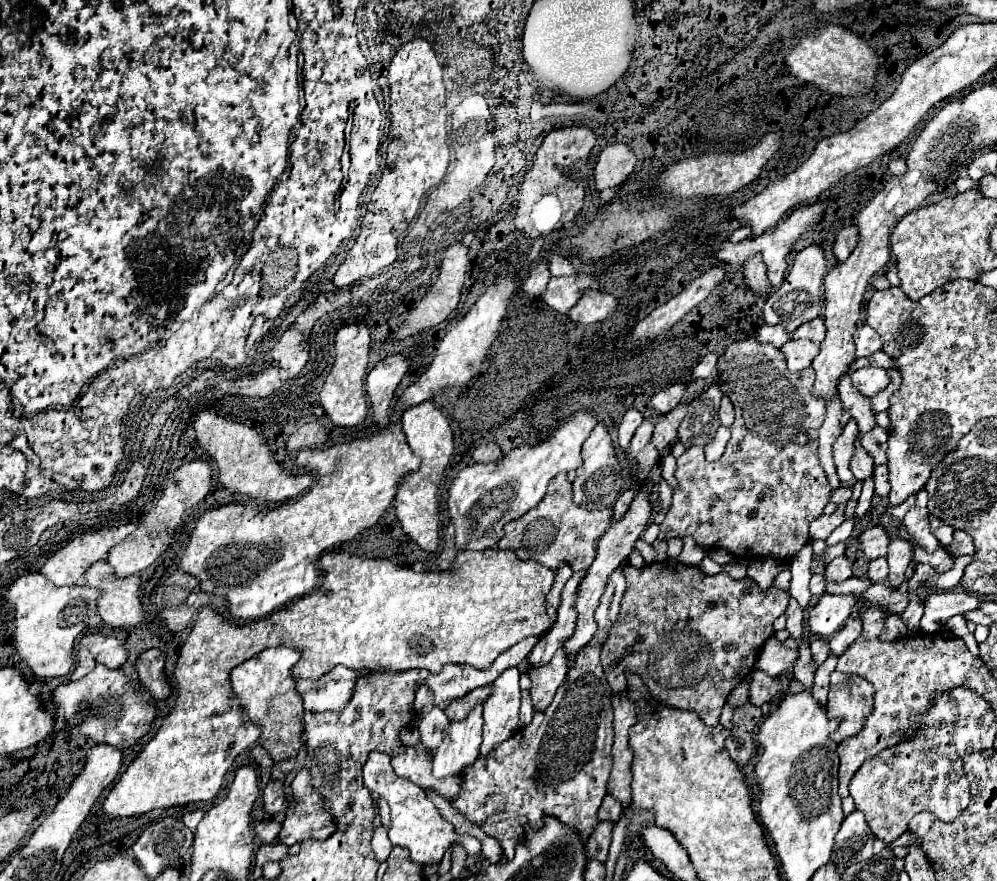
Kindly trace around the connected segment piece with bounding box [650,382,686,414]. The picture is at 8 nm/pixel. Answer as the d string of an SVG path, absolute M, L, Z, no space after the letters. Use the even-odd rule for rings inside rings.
M676 382L676 384L664 388L662 392L658 392L658 394L650 400L650 404L652 404L652 408L654 408L656 412L666 414L666 412L670 412L674 406L680 404L684 392L686 392L686 386L680 384L680 382Z

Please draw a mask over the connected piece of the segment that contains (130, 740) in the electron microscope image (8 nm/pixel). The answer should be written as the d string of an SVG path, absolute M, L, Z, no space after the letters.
M98 664L90 674L76 682L62 684L54 690L54 706L58 708L58 714L64 716L64 720L70 726L76 726L84 736L92 738L98 744L110 744L116 748L132 748L138 744L140 738L144 738L150 732L150 724L154 722L158 710L156 706L146 700L144 696L150 696L146 688L138 692L130 680L126 680L126 674L122 668L106 668L104 664Z

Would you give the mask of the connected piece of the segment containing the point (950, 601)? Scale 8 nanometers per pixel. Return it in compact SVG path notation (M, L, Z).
M936 592L924 600L922 630L932 632L932 622L944 622L956 614L964 614L980 606L980 600L970 592Z

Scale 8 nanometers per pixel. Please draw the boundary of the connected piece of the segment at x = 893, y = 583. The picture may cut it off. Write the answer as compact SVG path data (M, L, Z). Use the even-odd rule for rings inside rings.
M894 538L892 544L888 546L888 556L886 556L888 564L890 564L890 574L888 574L888 584L890 588L898 590L900 584L904 582L904 572L912 562L912 544L908 540L900 540Z

